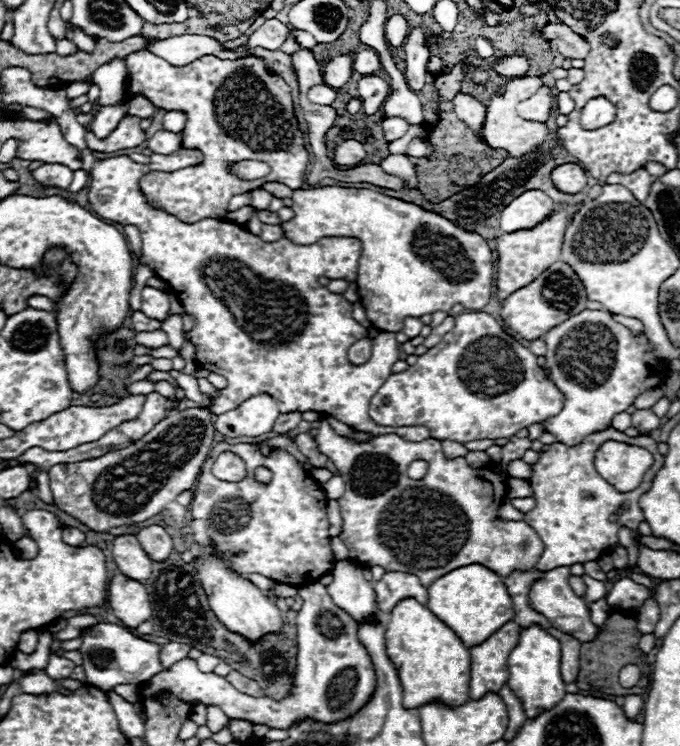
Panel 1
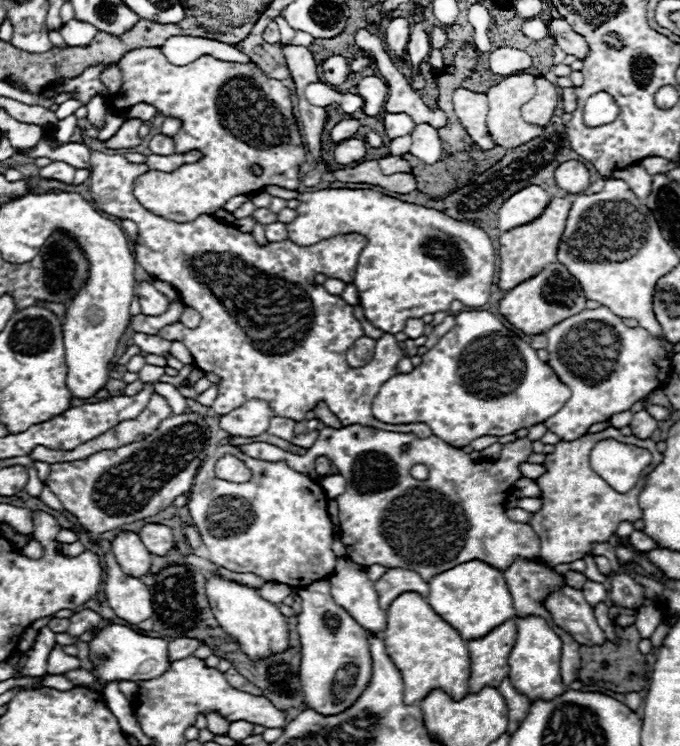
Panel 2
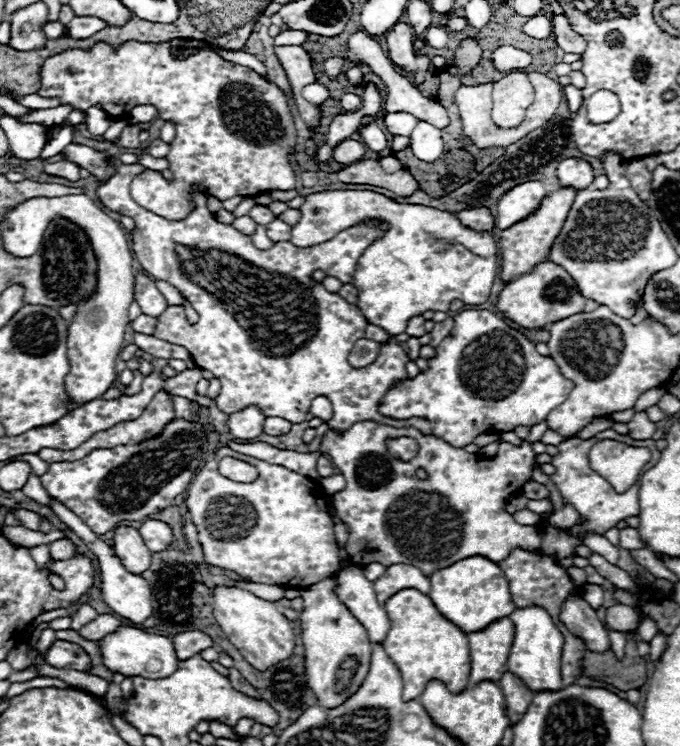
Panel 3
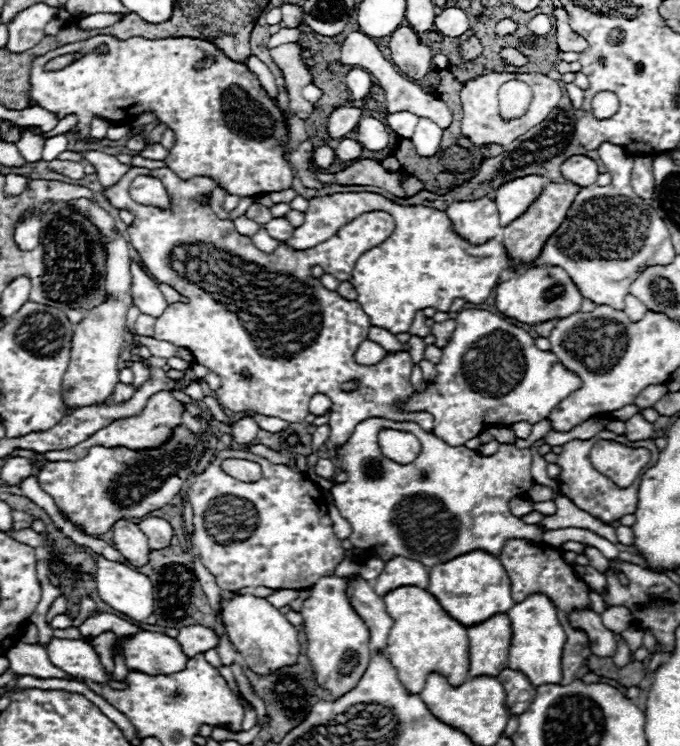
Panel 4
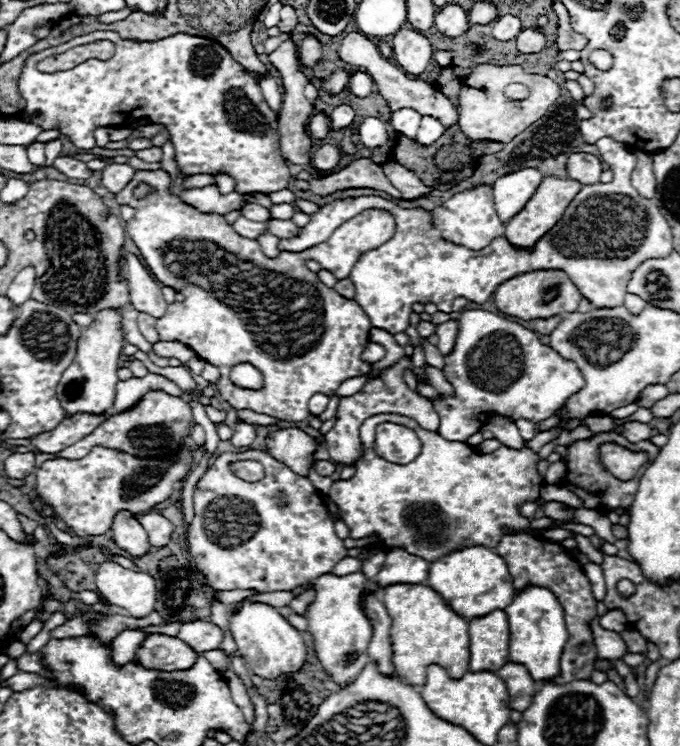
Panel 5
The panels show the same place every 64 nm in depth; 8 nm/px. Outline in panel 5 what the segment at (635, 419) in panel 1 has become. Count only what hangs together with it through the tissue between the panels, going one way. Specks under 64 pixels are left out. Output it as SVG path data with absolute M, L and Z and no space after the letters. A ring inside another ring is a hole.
M628 422L628 424L624 424L624 428L622 428L620 434L622 434L628 442L636 444L636 442L648 440L648 438L652 436L650 432L652 432L652 430L650 430L648 424L642 424L642 422Z

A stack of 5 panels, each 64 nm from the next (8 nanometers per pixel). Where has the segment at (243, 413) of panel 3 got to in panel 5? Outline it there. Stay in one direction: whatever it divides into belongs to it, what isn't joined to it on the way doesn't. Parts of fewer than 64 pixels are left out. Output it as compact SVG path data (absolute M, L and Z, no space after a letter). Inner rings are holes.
M238 422L236 428L234 428L234 434L232 434L230 442L232 442L232 446L242 448L242 446L250 446L254 442L254 438L256 438L254 428L250 424L246 424L246 422Z

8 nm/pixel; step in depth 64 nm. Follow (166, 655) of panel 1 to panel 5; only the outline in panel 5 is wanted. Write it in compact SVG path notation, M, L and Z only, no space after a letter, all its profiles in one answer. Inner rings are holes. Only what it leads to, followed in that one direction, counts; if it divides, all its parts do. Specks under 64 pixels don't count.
M188 622L180 628L178 638L184 638L184 642L188 642L190 646L196 646L196 650L200 652L208 652L208 650L216 650L220 648L222 640L224 640L224 632L214 624L214 622Z

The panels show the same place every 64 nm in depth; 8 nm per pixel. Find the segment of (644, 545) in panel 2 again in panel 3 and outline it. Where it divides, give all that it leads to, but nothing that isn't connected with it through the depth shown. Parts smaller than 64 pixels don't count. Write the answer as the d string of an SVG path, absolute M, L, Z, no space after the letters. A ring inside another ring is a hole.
M624 528L624 530L620 530L620 546L628 548L628 550L644 548L644 544L642 544L636 528Z

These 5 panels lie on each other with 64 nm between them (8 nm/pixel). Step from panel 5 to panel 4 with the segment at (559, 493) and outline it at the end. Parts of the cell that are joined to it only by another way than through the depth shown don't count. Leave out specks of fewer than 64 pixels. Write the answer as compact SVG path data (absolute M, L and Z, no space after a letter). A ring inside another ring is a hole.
M536 484L536 486L534 486L534 490L530 490L530 492L528 492L528 498L530 498L532 502L544 502L544 500L552 500L552 498L554 498L554 494L556 494L556 492L554 492L552 488Z

